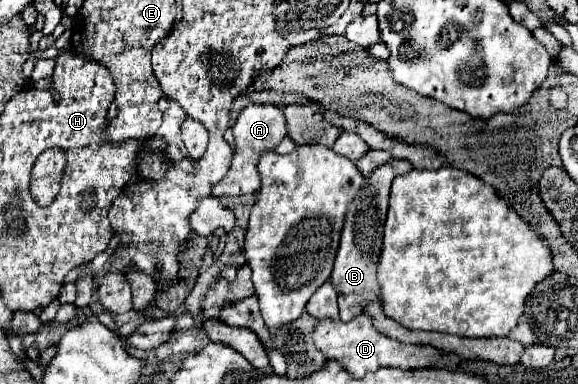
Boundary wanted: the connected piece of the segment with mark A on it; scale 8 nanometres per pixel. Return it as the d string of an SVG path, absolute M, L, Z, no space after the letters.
M250 104L244 108L232 126L234 138L236 138L236 152L232 158L232 166L228 174L214 186L212 194L214 196L238 196L238 194L254 194L260 190L260 176L258 176L258 160L264 152L276 150L276 146L286 138L288 128L286 128L286 118L284 118L284 108L274 106L274 104Z

